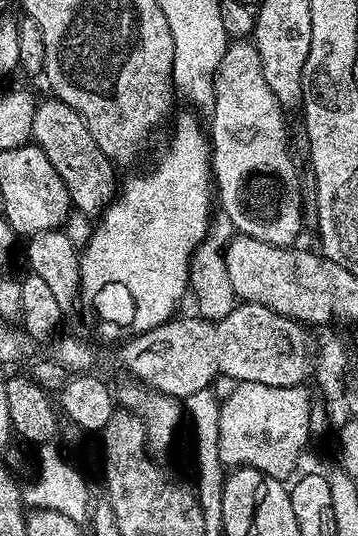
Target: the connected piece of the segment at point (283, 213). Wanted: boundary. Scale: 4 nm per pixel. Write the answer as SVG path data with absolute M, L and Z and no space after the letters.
M248 39L230 43L223 54L223 62L219 62L213 85L215 106L211 113L213 121L207 125L207 132L211 137L211 176L215 181L216 199L221 199L220 211L231 218L234 229L240 235L250 236L279 248L296 245L297 235L302 230L302 205L298 179L288 154L290 133L287 128L285 130L286 113L275 94L271 94L267 78L263 78L263 62L259 62L259 50L254 44Z

